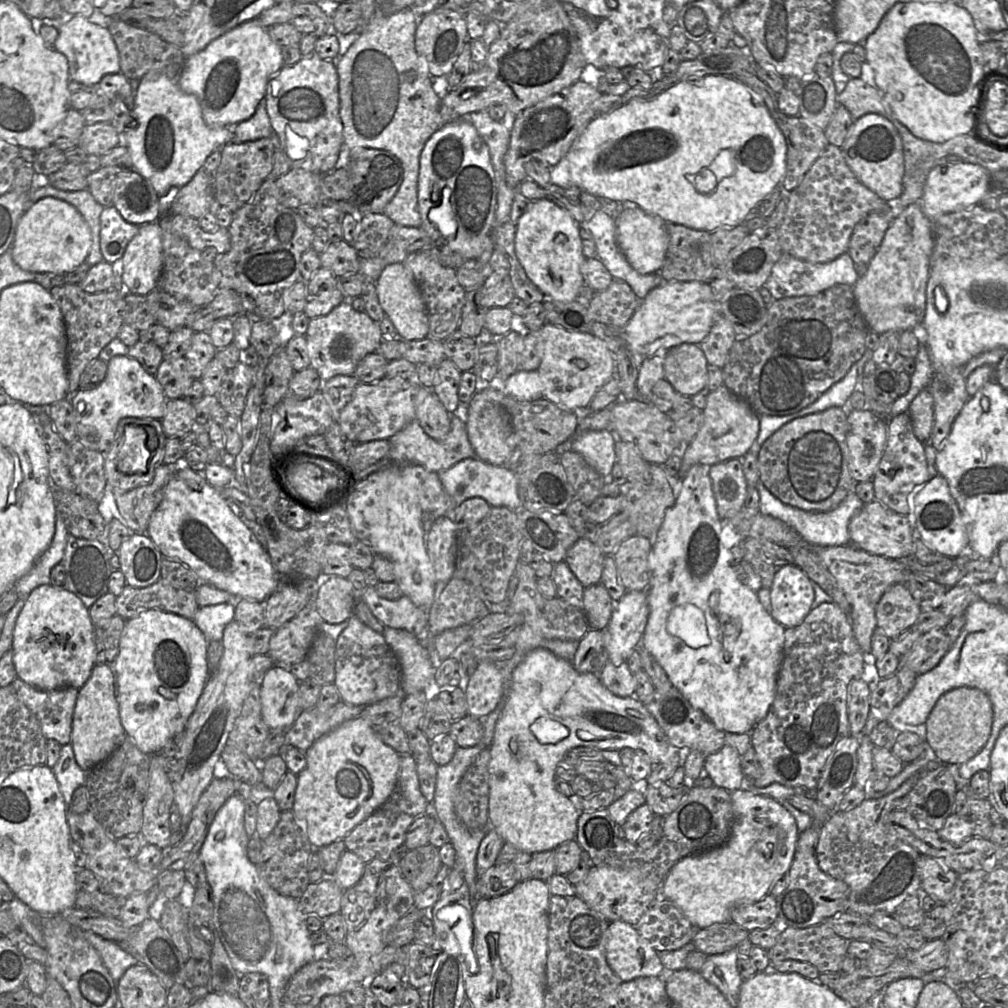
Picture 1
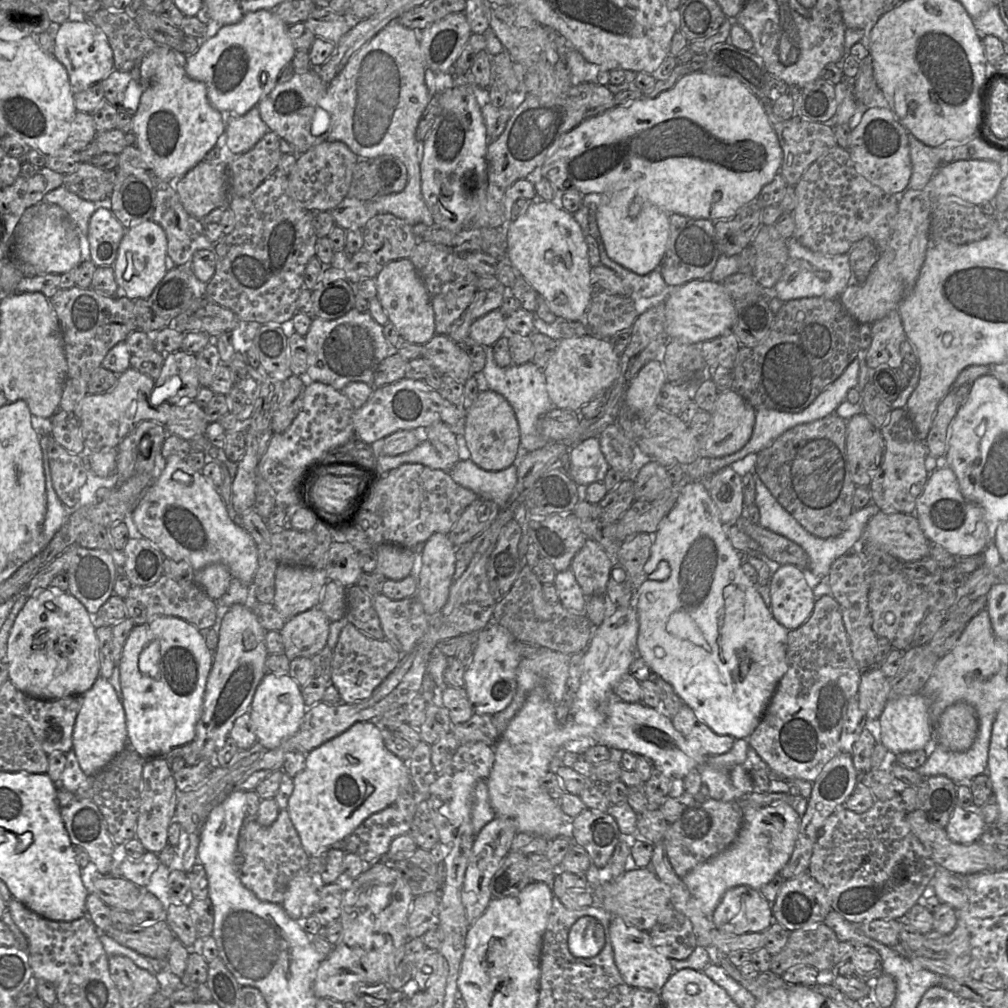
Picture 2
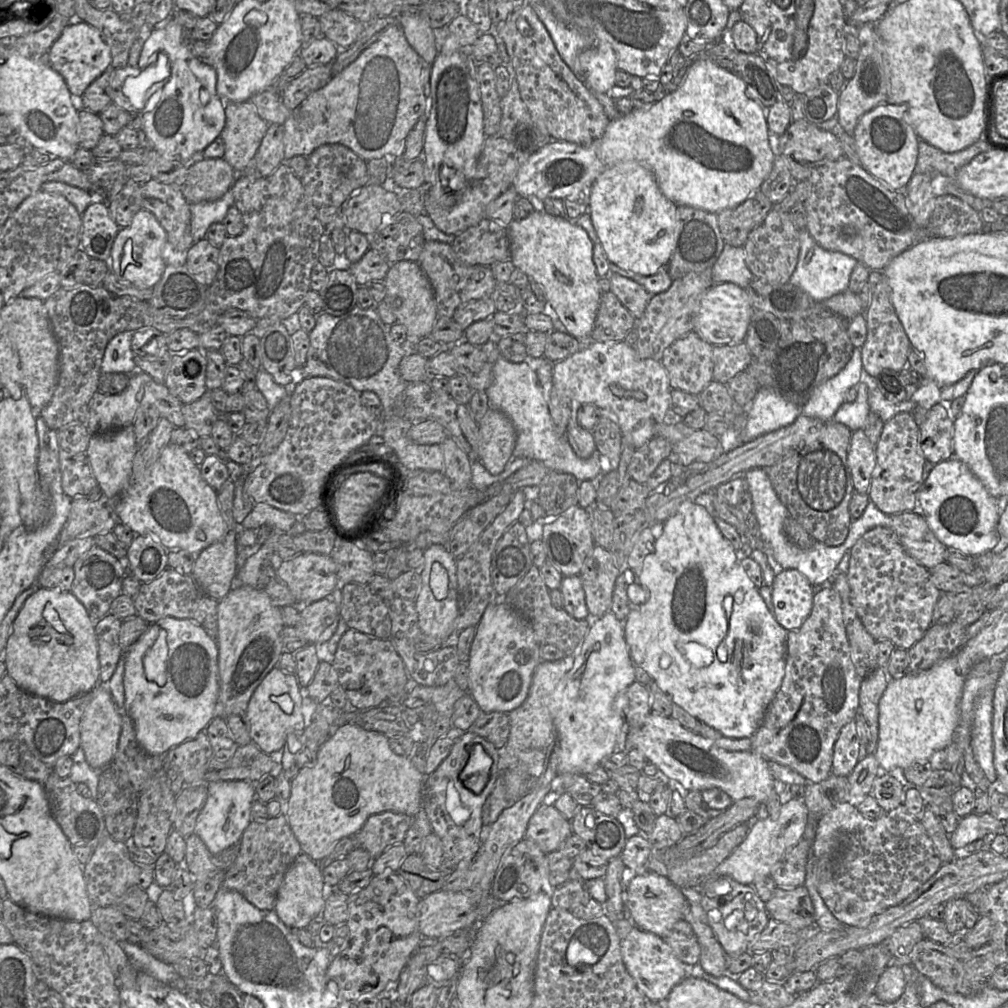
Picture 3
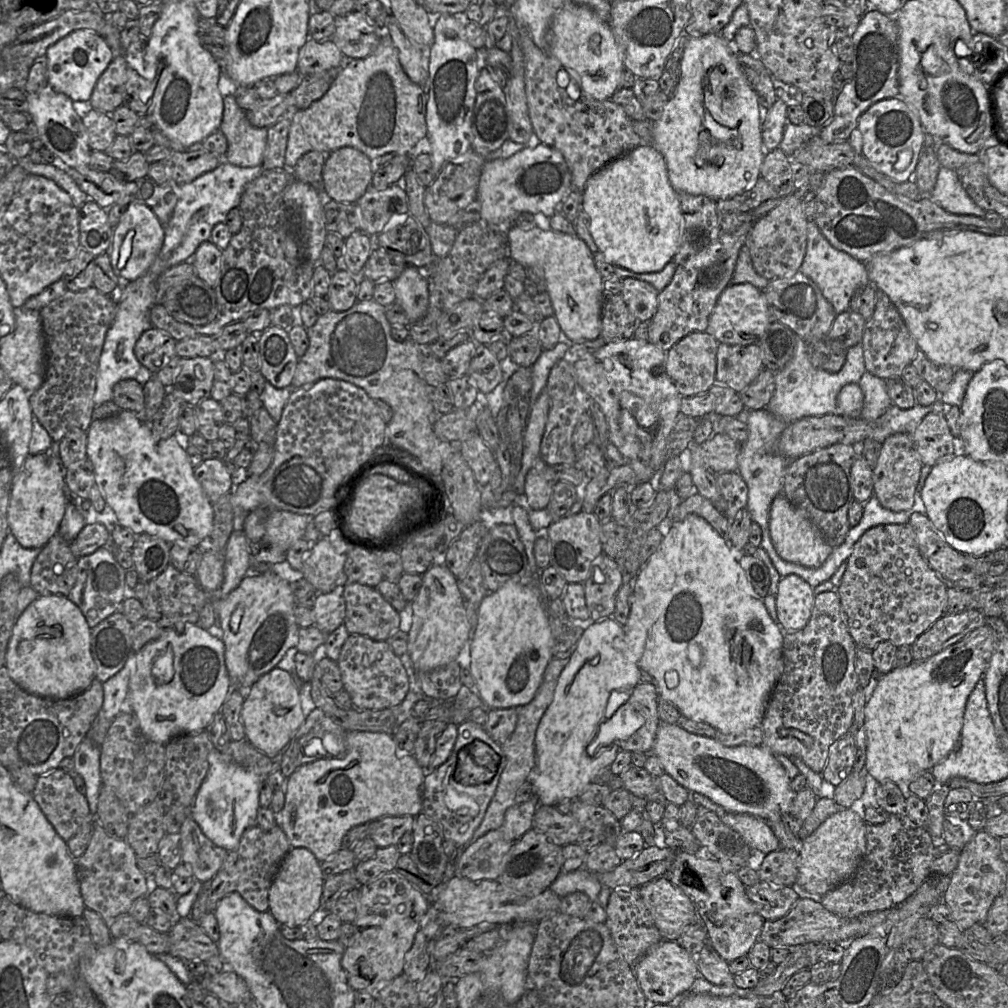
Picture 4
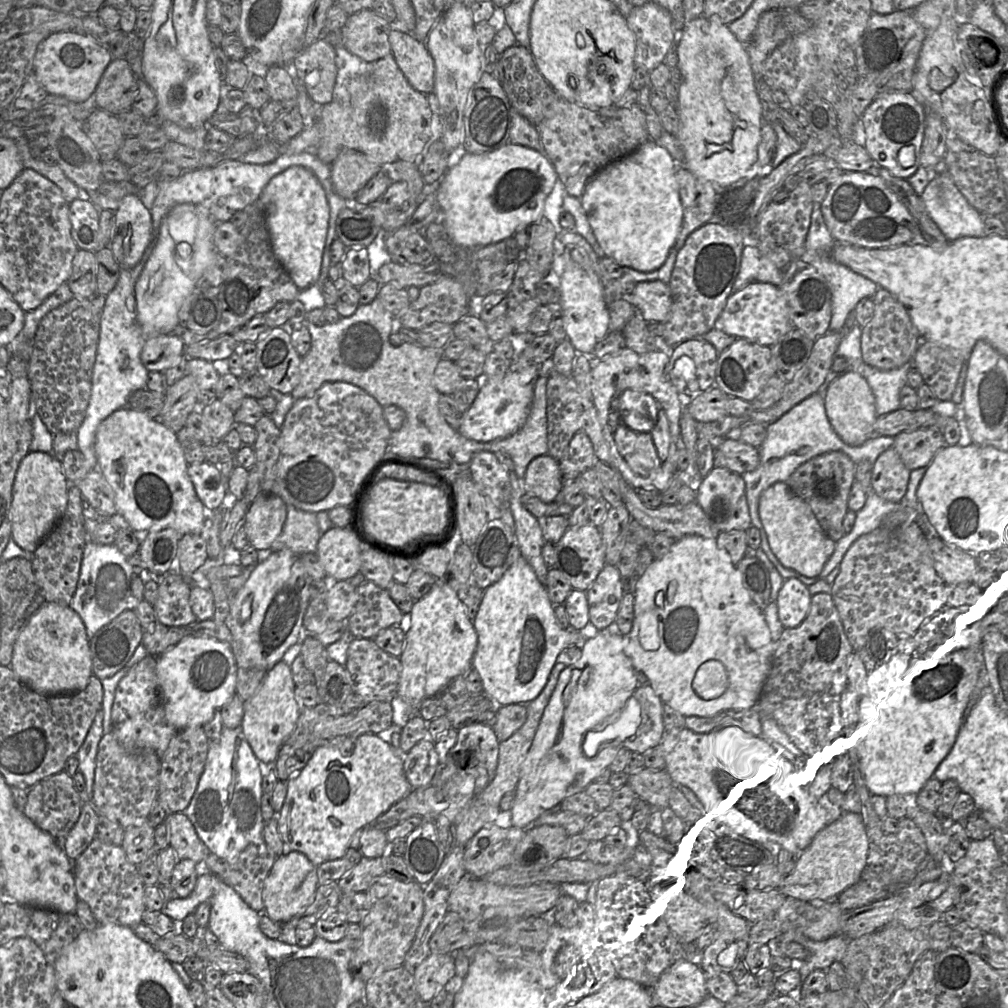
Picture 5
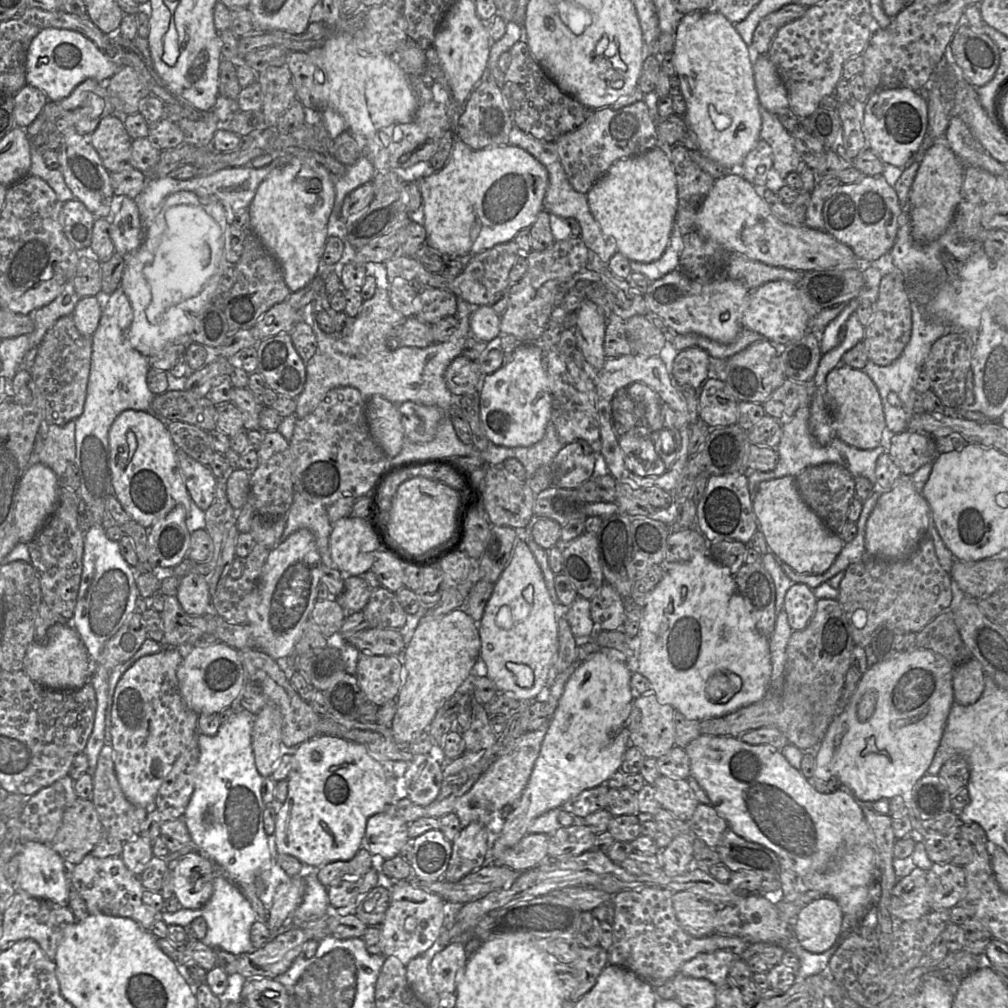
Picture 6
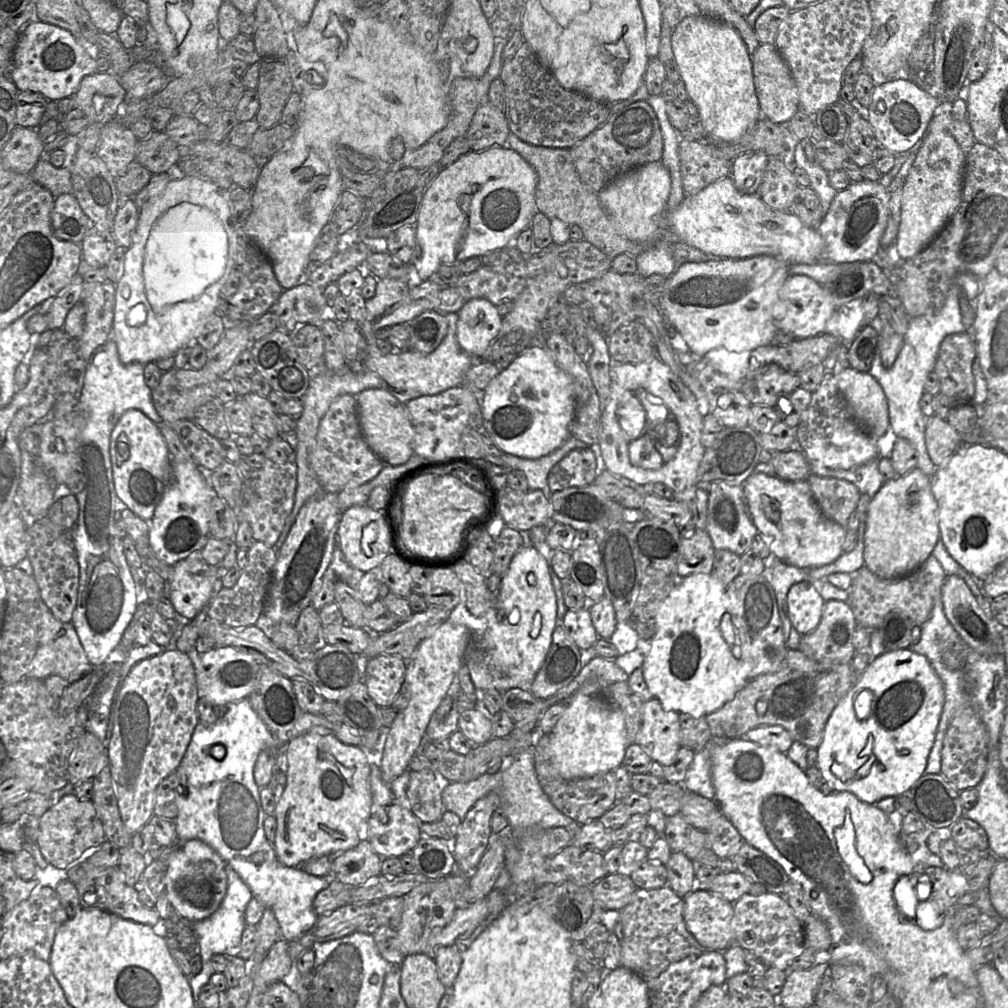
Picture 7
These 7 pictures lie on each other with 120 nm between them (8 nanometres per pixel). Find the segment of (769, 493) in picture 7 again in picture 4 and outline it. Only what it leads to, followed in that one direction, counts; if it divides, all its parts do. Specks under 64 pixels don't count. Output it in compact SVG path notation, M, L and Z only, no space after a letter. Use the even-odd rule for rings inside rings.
M783 494L777 495L772 501L769 531L777 554L786 562L807 568L818 568L826 561L833 550L805 512L792 505Z

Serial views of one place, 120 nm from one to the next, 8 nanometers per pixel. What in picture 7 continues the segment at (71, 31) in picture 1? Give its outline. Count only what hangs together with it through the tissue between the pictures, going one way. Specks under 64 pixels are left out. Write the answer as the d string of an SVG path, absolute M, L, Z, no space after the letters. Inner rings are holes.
M34 19L20 31L9 78L19 91L42 94L48 101L72 97L81 80L97 72L96 60L67 30Z

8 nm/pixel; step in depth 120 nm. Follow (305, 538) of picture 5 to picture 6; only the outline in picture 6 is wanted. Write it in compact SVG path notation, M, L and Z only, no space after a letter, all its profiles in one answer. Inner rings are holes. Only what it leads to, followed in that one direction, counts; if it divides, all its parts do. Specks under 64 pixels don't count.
M294 492L293 501L286 516L286 524L278 543L283 542L299 529L308 529L315 538L322 564L337 569L329 549L329 536L333 524L328 518L326 507L306 501L299 493Z

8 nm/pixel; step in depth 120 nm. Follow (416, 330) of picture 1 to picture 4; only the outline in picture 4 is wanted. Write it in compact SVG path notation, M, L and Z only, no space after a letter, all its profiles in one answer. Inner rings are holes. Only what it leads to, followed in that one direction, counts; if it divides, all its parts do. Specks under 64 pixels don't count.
M406 267L393 281L396 303L406 312L412 323L419 322L429 306L428 280L422 270Z

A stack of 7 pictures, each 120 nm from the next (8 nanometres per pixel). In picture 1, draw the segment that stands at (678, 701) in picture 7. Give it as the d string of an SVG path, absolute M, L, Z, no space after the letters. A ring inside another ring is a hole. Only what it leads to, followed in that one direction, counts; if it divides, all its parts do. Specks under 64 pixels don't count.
M701 464L692 465L682 481L678 483L678 487L674 488L674 497L675 503L665 514L657 536L652 541L648 558L650 581L646 593L649 616L642 636L642 644L664 669L673 686L683 694L694 708L702 711L717 729L726 733L750 734L754 727L766 717L775 699L778 674L783 661L785 628L771 617L760 603L757 593L744 584L734 570L733 554L730 549L723 545L721 539L722 519L717 511L709 467Z

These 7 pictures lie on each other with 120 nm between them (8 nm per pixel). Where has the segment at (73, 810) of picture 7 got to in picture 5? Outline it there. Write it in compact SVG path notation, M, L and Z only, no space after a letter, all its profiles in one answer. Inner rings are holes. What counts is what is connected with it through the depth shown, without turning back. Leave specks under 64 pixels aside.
M84 802L74 827L65 839L57 840L70 860L78 858L97 836L98 821L99 815L92 803Z

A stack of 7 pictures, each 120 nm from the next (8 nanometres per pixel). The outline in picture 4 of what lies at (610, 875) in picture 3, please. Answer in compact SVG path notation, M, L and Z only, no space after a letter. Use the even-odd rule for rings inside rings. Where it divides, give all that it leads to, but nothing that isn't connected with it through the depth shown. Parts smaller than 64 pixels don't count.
M662 939L653 945L634 967L639 987L648 1002L657 1004L675 1003L691 991L699 976L696 958L689 954L676 941Z

